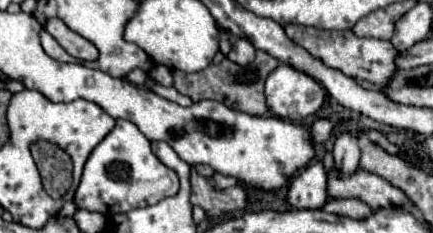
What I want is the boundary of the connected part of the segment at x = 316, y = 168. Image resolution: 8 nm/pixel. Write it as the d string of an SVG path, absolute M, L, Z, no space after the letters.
M322 162L308 166L300 176L296 176L286 192L286 200L298 210L318 210L326 204L326 172Z

